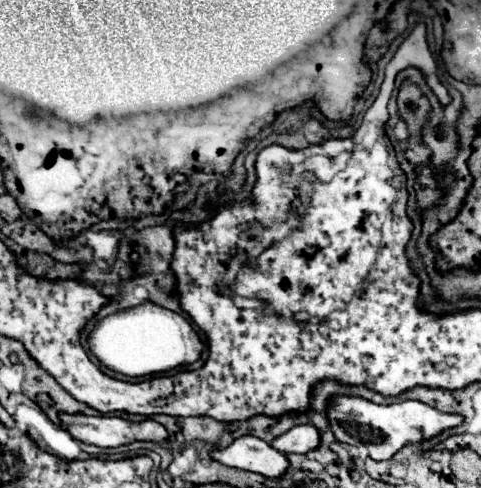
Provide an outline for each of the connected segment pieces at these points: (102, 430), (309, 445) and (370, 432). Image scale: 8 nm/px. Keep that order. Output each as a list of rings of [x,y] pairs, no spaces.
[[[59,414],[61,424],[73,434],[73,438],[95,446],[123,446],[133,440],[165,442],[169,432],[159,422],[147,418],[139,422],[123,420],[117,416],[85,416],[85,414]]]
[[[299,424],[293,426],[289,432],[281,434],[279,438],[273,440],[273,448],[283,452],[283,454],[307,454],[309,450],[315,450],[321,444],[321,434],[315,426],[307,426],[307,424]]]
[[[341,396],[333,402],[329,410],[329,422],[331,422],[331,430],[335,432],[335,438],[351,446],[365,444],[373,460],[389,460],[403,446],[421,444],[425,440],[431,440],[445,430],[461,426],[463,420],[465,418],[461,414],[445,414],[445,412],[439,412],[415,400],[405,400],[405,402],[389,404],[389,406],[377,406],[363,398]]]

